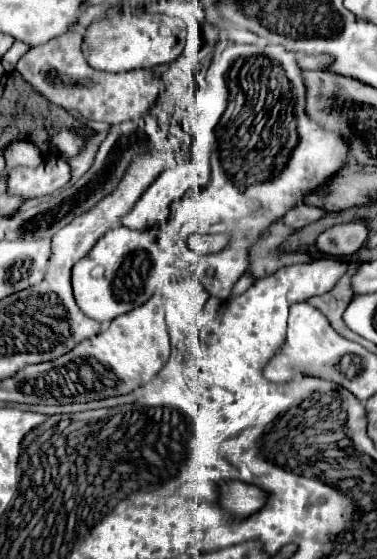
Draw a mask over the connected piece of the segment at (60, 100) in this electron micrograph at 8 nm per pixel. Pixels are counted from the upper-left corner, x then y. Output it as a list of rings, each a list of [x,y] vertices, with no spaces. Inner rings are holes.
[[[71,30],[57,38],[51,38],[45,44],[29,48],[21,60],[17,62],[17,72],[45,94],[53,104],[61,108],[75,108],[85,118],[95,122],[125,122],[129,118],[137,118],[149,110],[155,98],[161,94],[163,84],[159,76],[151,70],[131,70],[125,74],[101,74],[93,70],[81,52],[81,34]]]

